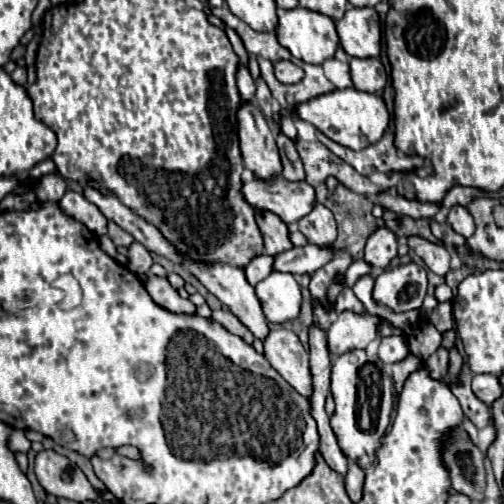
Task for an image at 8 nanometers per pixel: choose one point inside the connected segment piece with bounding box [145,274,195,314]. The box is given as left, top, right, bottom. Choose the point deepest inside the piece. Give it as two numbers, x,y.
159,289

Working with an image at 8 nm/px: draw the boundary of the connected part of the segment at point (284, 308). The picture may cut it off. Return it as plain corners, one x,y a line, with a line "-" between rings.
271,272
255,286
255,292
269,322
285,324
299,316
301,288
293,274

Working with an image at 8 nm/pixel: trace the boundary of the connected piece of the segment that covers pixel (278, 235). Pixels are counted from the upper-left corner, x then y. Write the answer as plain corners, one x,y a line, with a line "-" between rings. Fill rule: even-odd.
255,210
255,218
257,218
257,226
263,234
267,254
275,256
279,252
293,248
289,236
287,236
287,226
285,226
285,222
281,222
281,218
277,218
277,214
273,214
269,210

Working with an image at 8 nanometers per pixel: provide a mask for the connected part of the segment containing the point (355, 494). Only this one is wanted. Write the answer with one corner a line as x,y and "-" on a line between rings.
349,462
349,472
345,476
345,490
351,498
351,502
359,502
361,500
361,494
363,494
363,470
355,464
355,462

